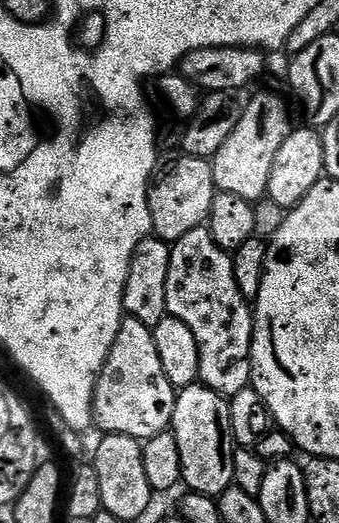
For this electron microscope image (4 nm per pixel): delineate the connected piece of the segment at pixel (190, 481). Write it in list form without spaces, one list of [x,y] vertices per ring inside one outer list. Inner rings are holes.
[[[192,385],[190,387],[184,387],[182,390],[176,394],[175,404],[173,405],[173,409],[171,410],[171,425],[170,425],[170,433],[173,438],[175,438],[177,445],[177,453],[179,454],[181,467],[180,467],[180,476],[182,486],[186,488],[188,492],[197,494],[197,495],[210,495],[212,497],[218,497],[226,487],[229,486],[229,467],[225,462],[225,451],[223,455],[223,435],[225,439],[225,399],[224,396],[218,395],[215,391],[210,391],[205,386],[202,385]]]

